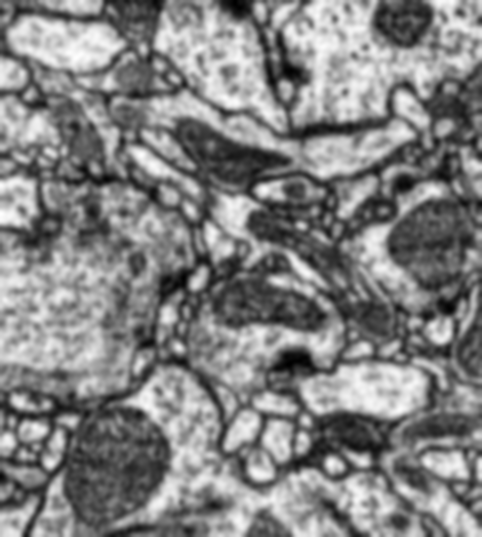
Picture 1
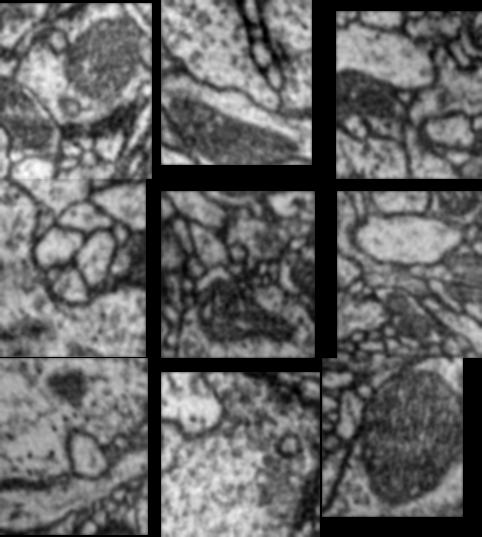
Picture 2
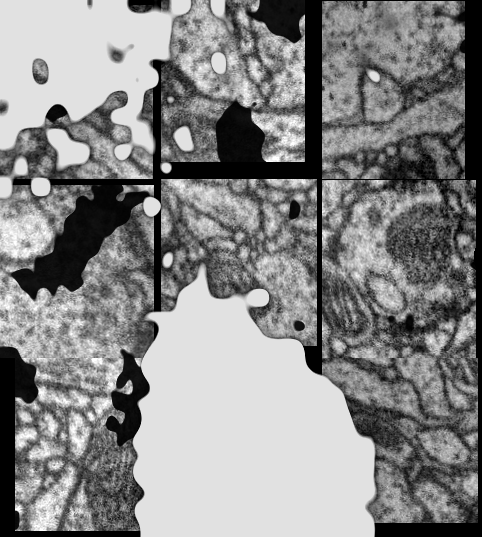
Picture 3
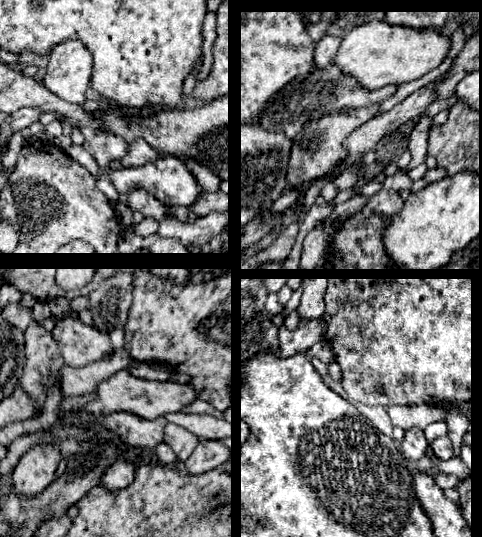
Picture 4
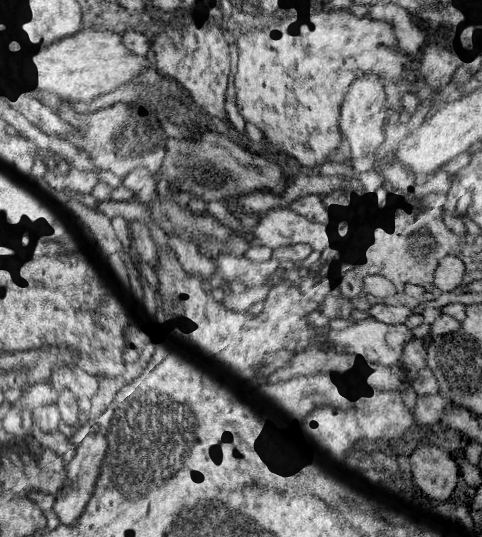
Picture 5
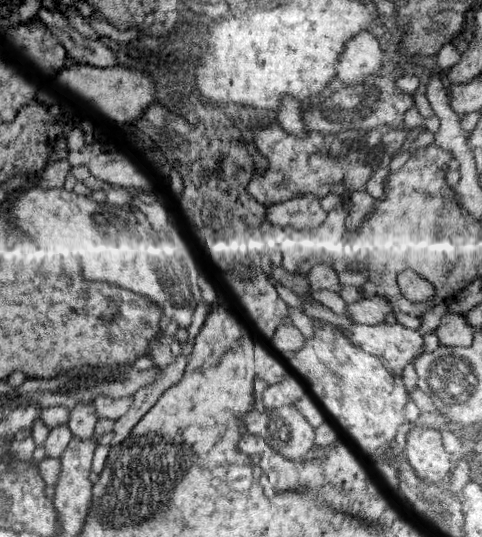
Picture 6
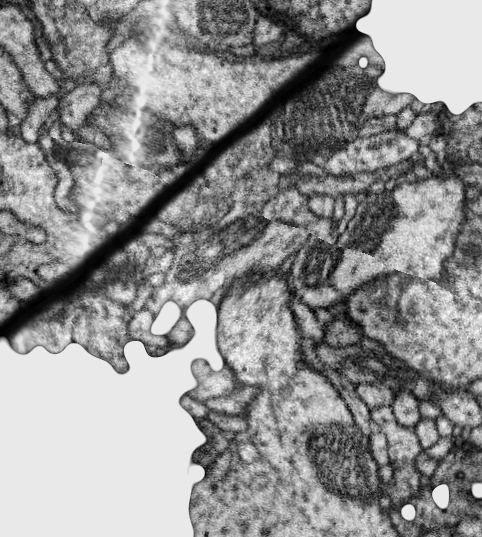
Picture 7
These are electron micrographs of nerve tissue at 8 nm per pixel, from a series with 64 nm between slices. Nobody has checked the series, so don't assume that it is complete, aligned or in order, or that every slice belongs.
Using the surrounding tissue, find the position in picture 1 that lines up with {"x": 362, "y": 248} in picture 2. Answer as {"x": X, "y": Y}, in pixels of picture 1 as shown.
{"x": 29, "y": 53}

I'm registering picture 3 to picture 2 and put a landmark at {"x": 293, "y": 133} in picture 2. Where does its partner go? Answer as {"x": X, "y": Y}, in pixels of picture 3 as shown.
{"x": 275, "y": 130}

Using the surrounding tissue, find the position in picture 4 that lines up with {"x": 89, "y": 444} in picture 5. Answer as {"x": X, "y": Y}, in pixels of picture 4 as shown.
{"x": 428, "y": 486}

